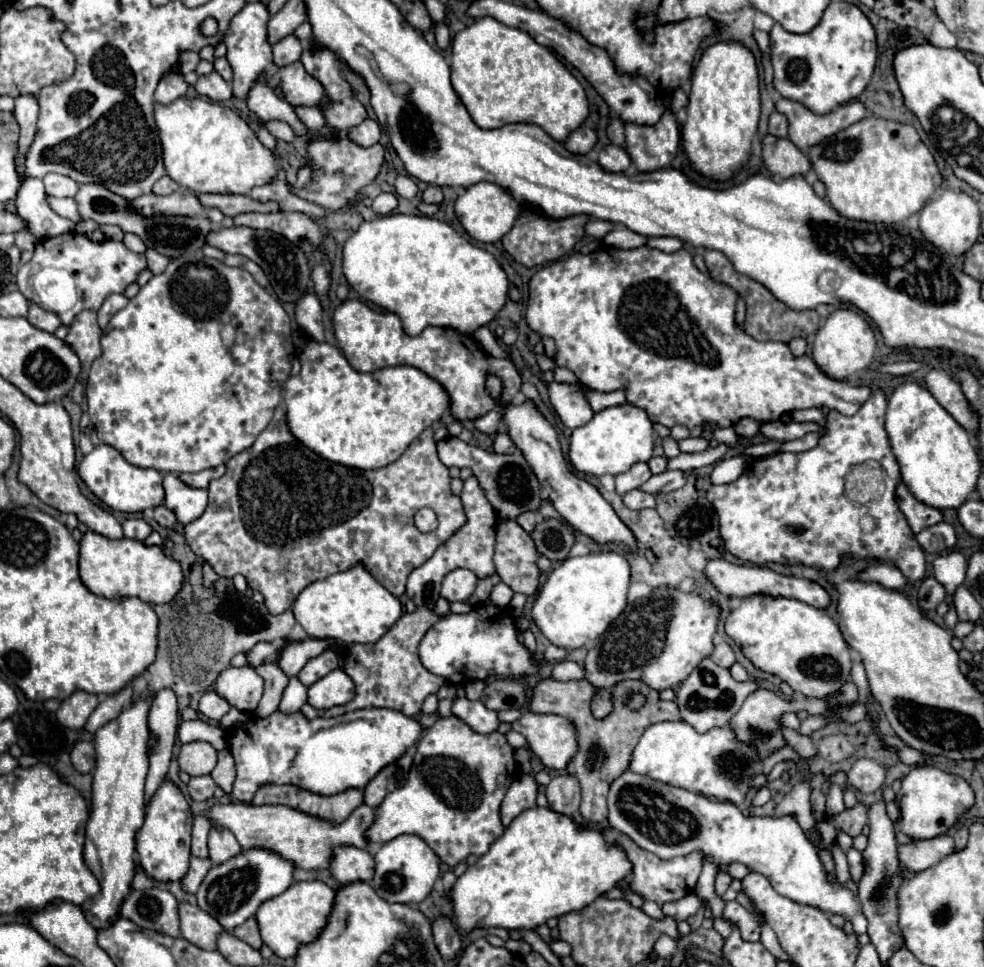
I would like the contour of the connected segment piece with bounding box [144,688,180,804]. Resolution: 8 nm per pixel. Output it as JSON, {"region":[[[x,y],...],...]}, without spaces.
{"region":[[[168,688],[160,690],[154,696],[150,712],[148,712],[148,726],[156,738],[156,748],[150,754],[150,770],[146,776],[146,788],[144,788],[146,804],[156,794],[162,780],[166,778],[178,724],[180,724],[180,714],[178,714],[176,694]]]}

